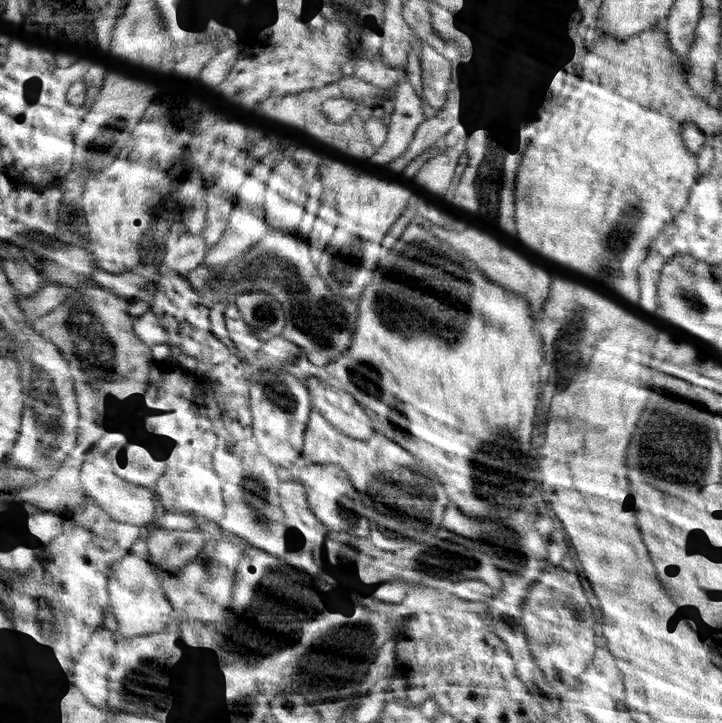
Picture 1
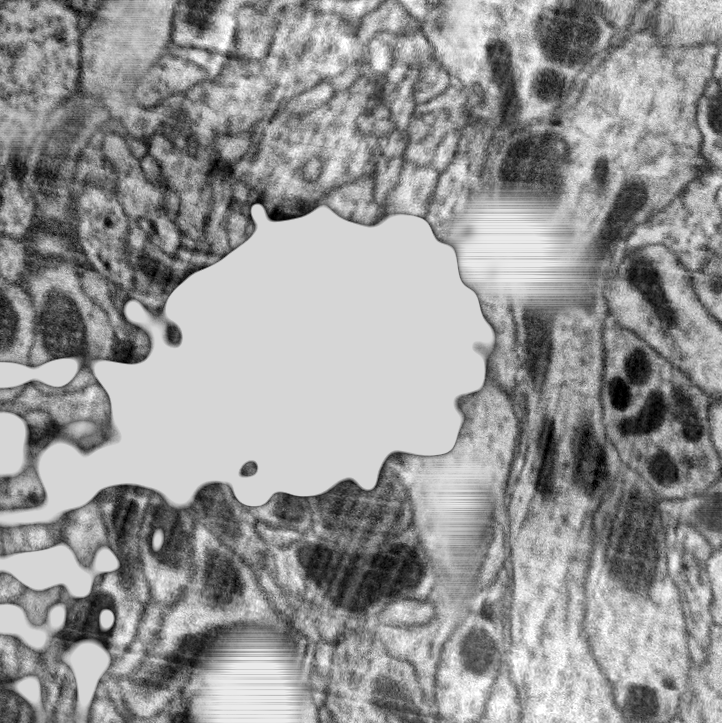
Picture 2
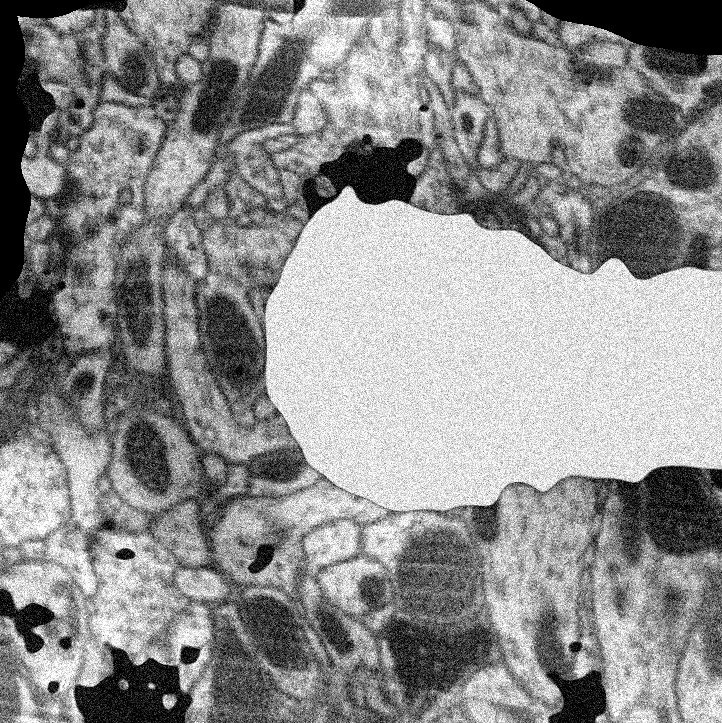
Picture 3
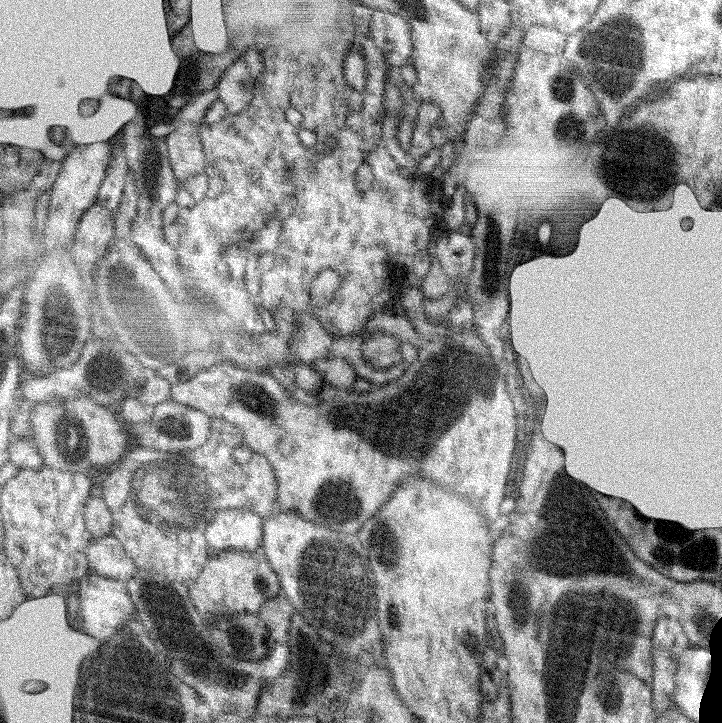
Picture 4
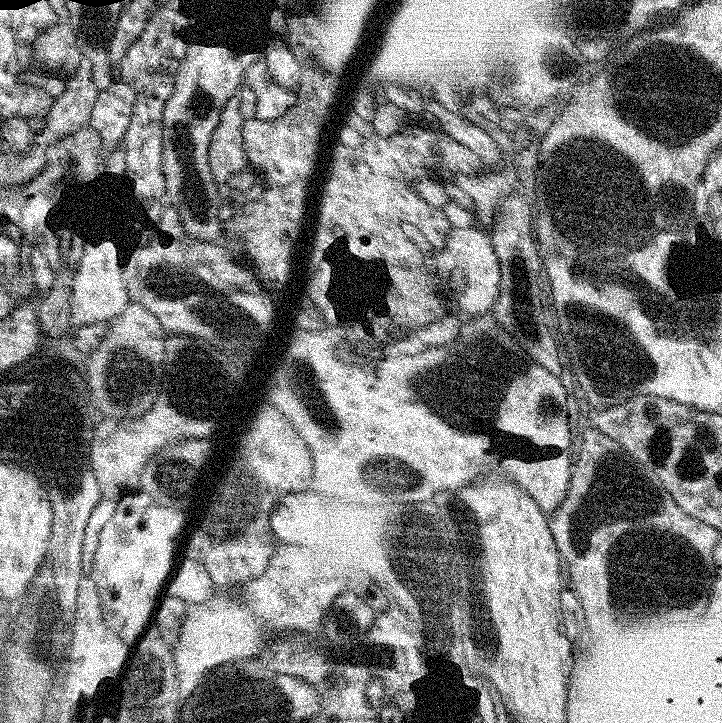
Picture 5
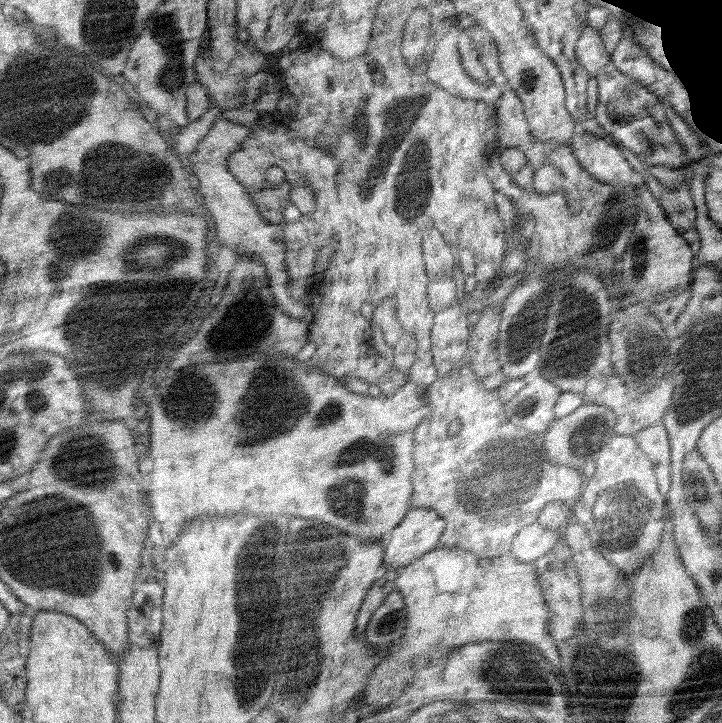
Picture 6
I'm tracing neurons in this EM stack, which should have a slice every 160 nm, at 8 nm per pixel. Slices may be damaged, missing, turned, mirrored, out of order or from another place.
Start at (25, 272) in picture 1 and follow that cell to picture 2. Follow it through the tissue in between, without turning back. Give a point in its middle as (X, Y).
(9, 255)

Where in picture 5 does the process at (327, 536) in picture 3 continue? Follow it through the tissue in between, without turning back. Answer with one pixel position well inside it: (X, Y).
(302, 520)

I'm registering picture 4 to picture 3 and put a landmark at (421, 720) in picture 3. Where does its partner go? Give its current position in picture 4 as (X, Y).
(314, 717)

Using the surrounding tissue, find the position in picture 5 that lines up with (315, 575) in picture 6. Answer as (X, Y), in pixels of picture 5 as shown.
(424, 563)

